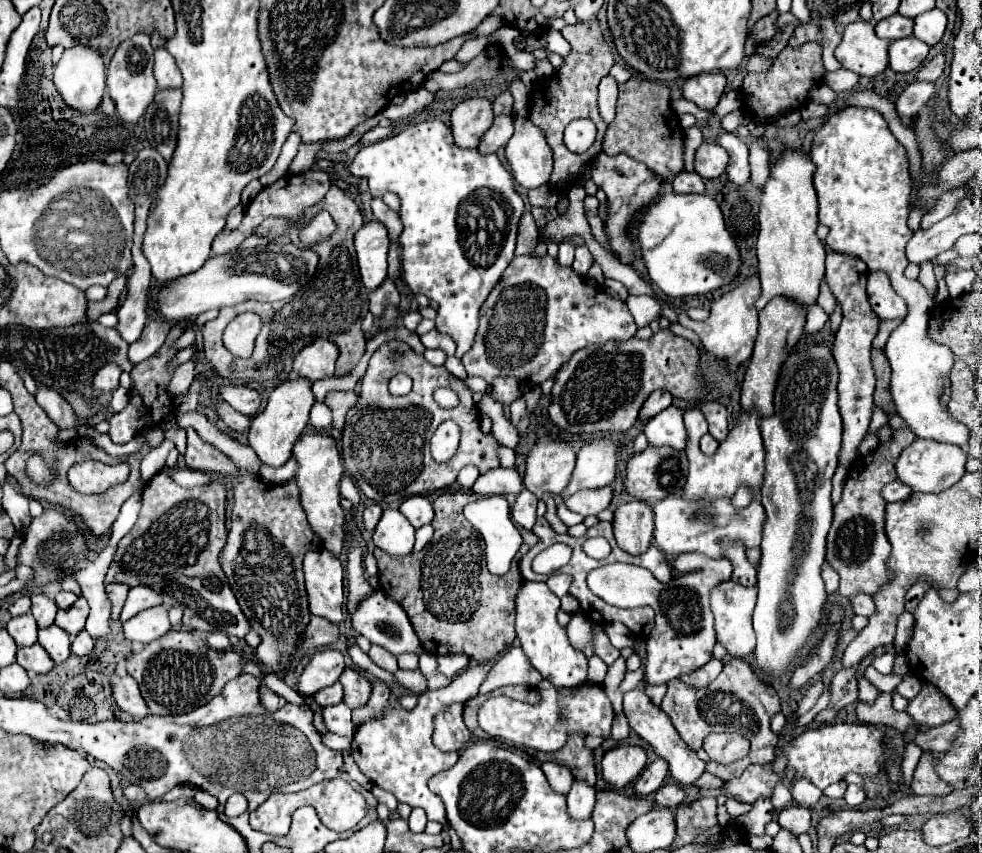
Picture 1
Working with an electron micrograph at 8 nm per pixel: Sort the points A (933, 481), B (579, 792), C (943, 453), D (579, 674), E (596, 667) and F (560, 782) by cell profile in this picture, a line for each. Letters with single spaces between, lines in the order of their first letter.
A C
B
D
E
F

